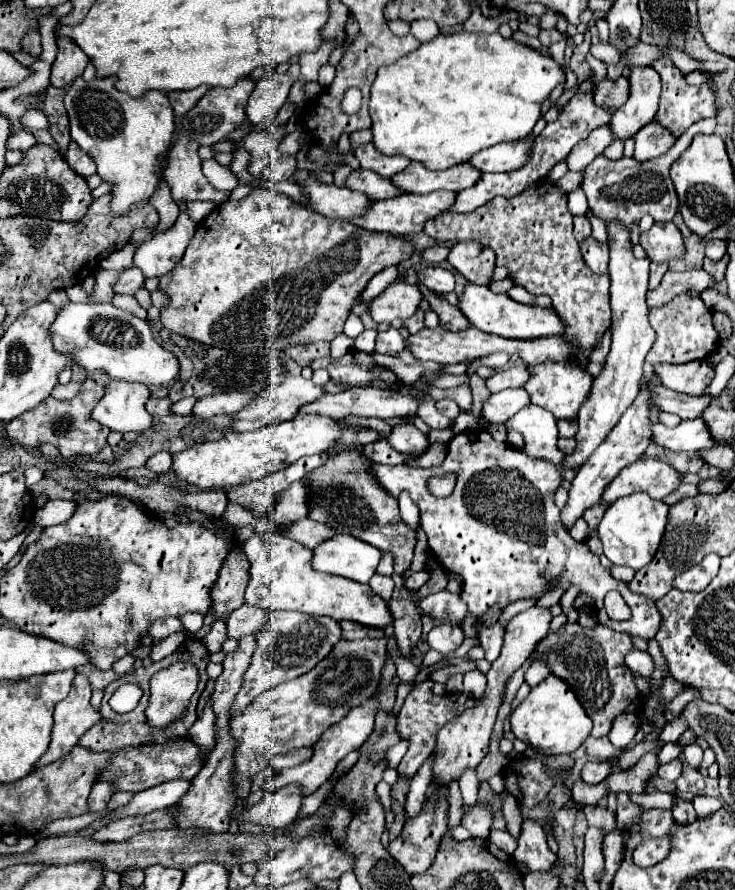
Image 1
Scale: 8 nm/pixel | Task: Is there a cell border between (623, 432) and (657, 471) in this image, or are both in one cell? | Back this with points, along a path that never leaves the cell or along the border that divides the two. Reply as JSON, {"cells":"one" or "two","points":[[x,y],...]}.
{"cells":"two","points":[[600,503],[605,488],[621,473],[621,470],[624,470],[627,466],[633,464],[633,462],[636,462],[637,460],[641,459]]}

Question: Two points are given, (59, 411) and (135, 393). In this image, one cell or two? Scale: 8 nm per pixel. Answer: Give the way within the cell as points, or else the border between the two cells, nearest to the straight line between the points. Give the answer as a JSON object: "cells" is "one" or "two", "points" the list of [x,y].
{"cells":"two","points":[[88,377],[106,386],[105,395],[95,406],[92,417],[102,425],[107,426],[110,431]]}

